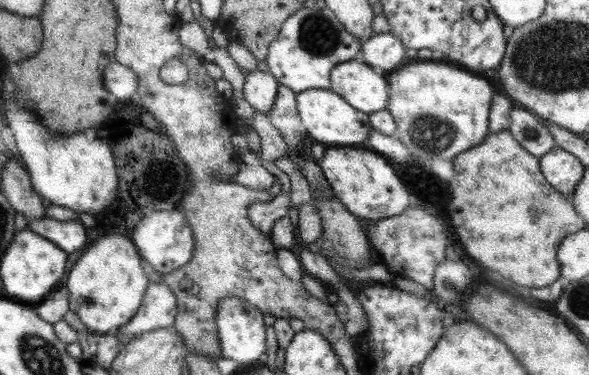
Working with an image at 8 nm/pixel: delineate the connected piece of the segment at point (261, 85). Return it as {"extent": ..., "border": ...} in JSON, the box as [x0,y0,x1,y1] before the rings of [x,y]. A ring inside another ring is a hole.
{"extent":[242,68,279,114],"border":[[[256,68],[244,72],[245,82],[242,95],[252,109],[266,114],[271,110],[279,83],[271,74],[257,70]]]}

